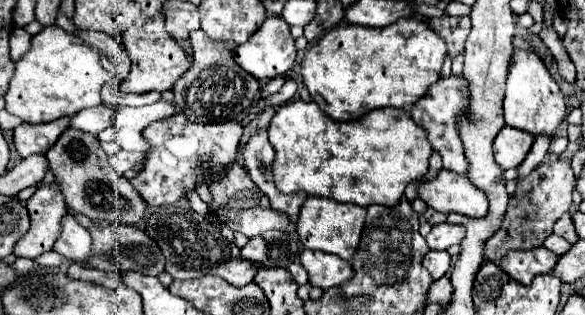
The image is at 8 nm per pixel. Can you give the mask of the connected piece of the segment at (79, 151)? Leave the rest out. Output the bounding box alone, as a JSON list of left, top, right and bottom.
[46,128,146,224]

